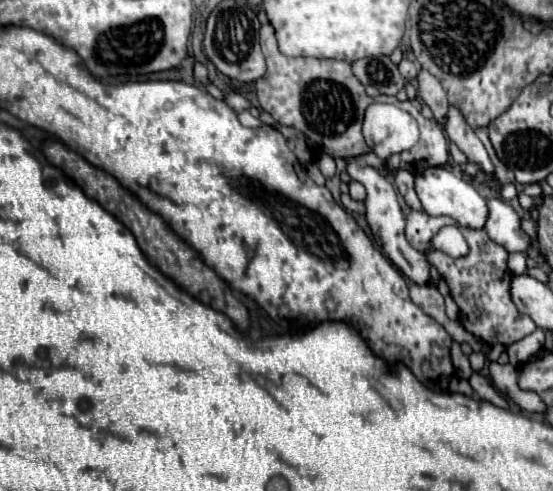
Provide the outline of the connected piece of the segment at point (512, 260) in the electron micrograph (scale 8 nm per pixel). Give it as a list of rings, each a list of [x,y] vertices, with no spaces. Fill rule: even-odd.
[[[510,253],[508,255],[508,267],[514,275],[522,275],[526,271],[526,257],[524,253]]]

